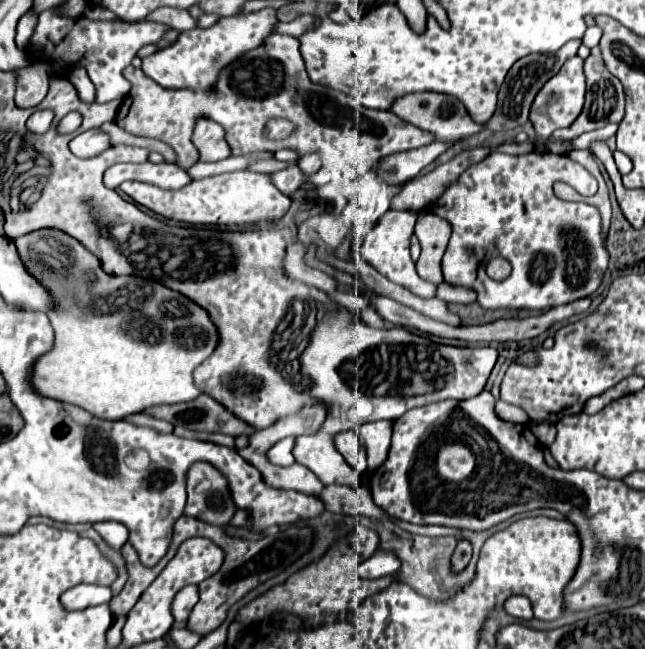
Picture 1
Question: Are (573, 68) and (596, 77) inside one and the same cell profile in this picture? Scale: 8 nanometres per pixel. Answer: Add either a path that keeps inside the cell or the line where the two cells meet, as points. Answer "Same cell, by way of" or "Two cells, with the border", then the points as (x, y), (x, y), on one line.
Two cells, with the border (552, 138), (555, 130), (571, 126), (582, 112), (586, 96), (584, 61)

